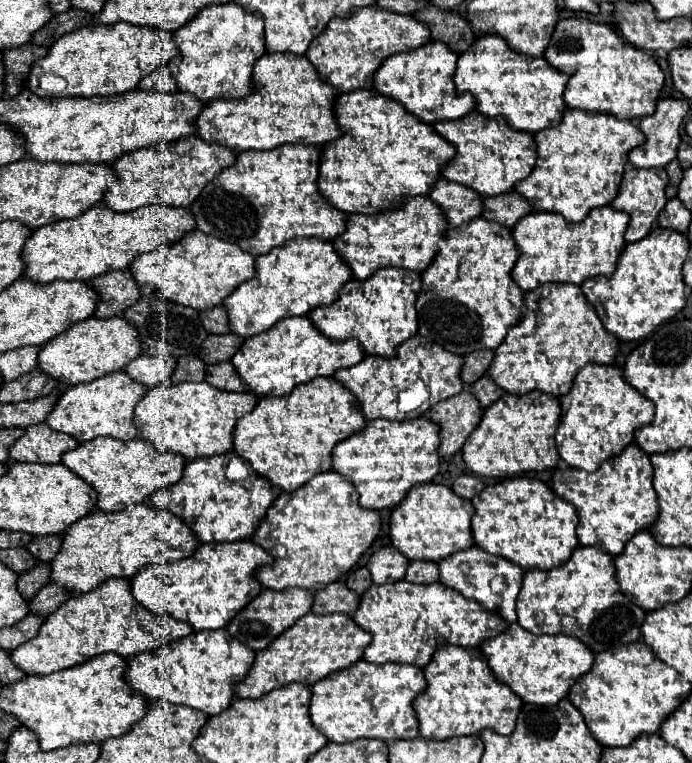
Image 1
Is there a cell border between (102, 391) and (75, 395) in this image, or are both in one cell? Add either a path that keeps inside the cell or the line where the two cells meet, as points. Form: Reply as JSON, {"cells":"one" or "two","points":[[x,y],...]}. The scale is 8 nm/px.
{"cells":"one","points":[[84,394]]}

